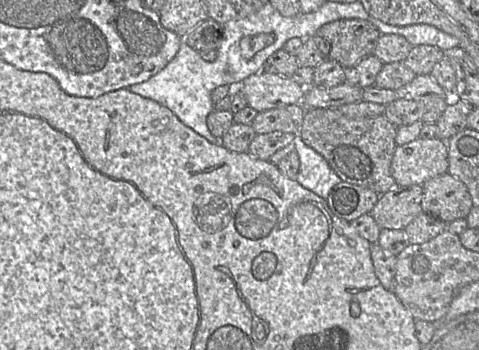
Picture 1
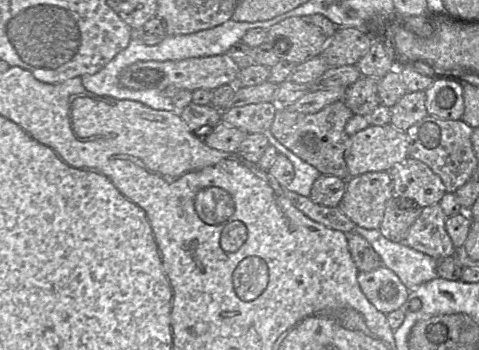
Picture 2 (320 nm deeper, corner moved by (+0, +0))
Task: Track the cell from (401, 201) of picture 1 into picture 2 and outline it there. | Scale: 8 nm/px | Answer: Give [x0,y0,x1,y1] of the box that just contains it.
[338,172,393,229]

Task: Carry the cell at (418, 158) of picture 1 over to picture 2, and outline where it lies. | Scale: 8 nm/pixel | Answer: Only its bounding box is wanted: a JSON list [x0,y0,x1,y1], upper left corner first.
[345,125,409,176]

